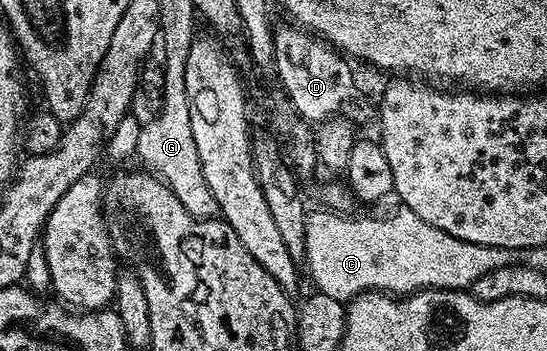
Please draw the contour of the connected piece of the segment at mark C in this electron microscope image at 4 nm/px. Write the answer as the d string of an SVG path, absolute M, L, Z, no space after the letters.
M323 209L324 211L309 210L306 217L306 257L304 263L308 267L308 275L312 278L312 283L319 294L326 297L334 297L341 301L351 301L355 295L361 295L364 291L383 291L391 293L397 297L403 297L412 294L413 291L437 287L438 289L446 289L447 291L462 291L471 288L474 281L478 281L486 273L490 273L494 269L502 269L503 267L511 267L517 262L518 255L511 247L487 247L486 245L474 245L470 241L462 241L458 237L450 237L450 233L442 233L442 229L434 229L434 225L430 225L426 221L422 221L422 217L418 217L418 213L407 209L399 209L393 215L380 215L377 219L371 219L370 216L364 215L361 219L355 219L352 213L341 213L331 209Z

